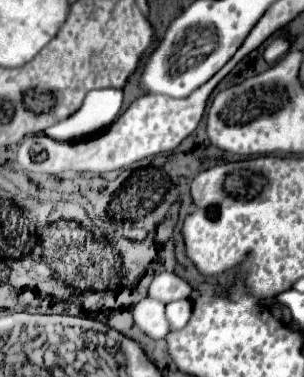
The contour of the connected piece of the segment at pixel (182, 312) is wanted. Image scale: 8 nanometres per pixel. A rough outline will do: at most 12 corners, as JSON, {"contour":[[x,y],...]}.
{"contour":[[190,298],[170,302],[166,316],[172,330],[184,328],[192,314]]}

